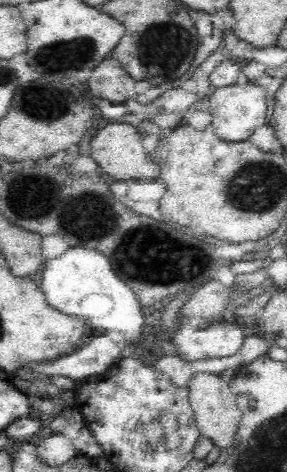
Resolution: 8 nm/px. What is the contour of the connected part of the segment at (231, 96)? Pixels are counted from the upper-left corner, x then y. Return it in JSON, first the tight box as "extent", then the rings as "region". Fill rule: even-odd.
{"extent":[209,82,267,141],"region":[[[248,82],[244,86],[237,83],[216,88],[209,94],[209,109],[212,111],[212,127],[217,135],[224,141],[247,141],[257,127],[265,125],[267,114],[266,90],[255,83]]]}

